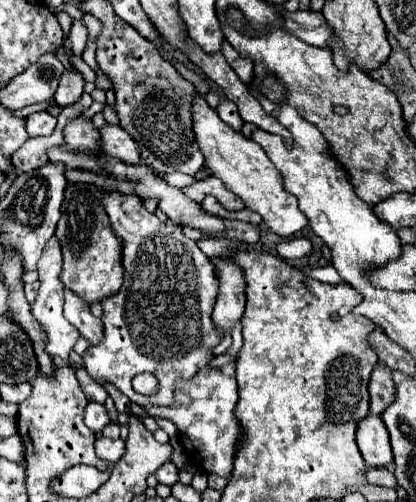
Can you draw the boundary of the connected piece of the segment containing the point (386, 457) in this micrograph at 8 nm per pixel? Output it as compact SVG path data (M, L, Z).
M368 415L358 423L356 445L366 461L366 467L388 467L392 465L392 447L388 429L378 415Z

